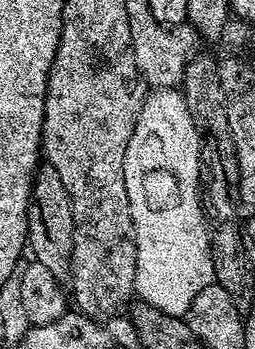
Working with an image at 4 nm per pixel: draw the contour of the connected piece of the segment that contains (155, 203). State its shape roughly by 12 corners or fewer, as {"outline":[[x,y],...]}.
{"outline":[[146,95],[123,178],[140,303],[184,317],[214,283],[203,137]]}

